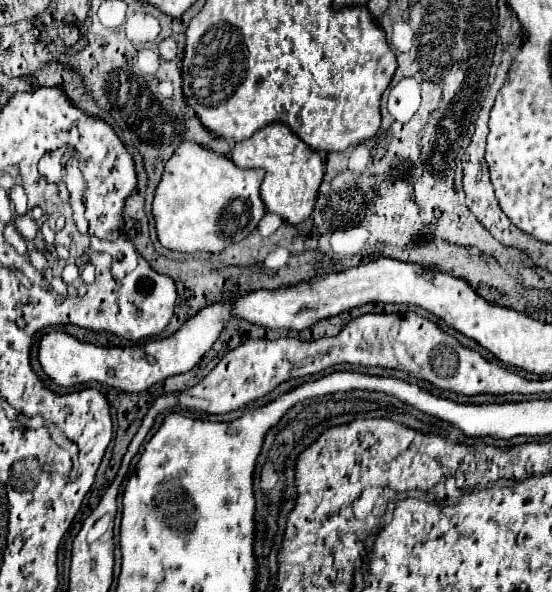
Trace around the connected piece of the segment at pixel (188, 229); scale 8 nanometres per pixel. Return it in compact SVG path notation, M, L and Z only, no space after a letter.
M193 141L181 143L165 165L153 201L153 217L161 245L181 253L217 253L245 239L265 215L261 199L263 177L263 169L239 169L225 155Z

